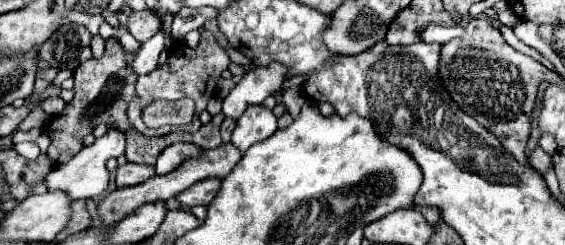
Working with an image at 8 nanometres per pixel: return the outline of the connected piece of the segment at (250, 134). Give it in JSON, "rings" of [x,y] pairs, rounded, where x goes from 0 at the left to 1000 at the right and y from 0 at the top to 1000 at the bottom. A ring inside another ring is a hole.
{"rings":[[[442,433],[428,482],[421,482],[418,522],[411,539],[411,588],[435,620],[446,588],[478,563],[488,539],[488,473],[481,449],[464,433]]]}

